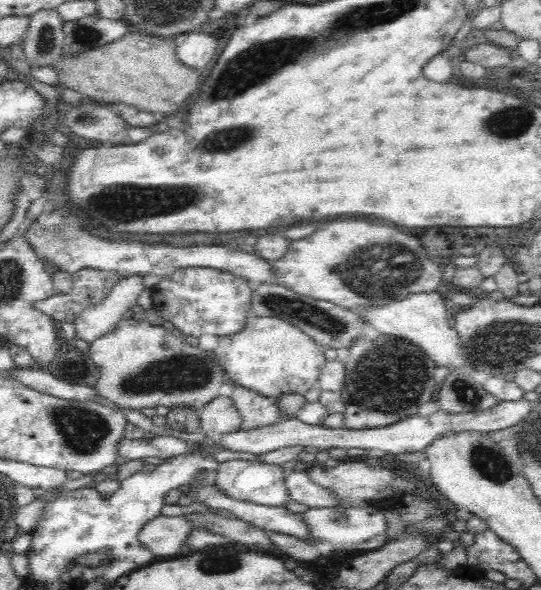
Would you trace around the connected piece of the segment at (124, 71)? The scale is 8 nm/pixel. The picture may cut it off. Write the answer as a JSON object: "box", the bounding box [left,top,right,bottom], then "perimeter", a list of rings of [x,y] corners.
{"box":[49,36,199,114],"perimeter":[[[122,36],[121,40],[93,48],[85,52],[71,52],[71,54],[59,54],[49,67],[55,69],[55,86],[67,90],[75,90],[87,98],[97,100],[97,103],[107,104],[107,102],[117,102],[117,104],[131,104],[139,110],[147,112],[161,112],[161,114],[171,114],[177,108],[181,108],[195,92],[199,84],[199,74],[193,69],[181,66],[181,62],[175,58],[175,44],[171,40],[159,40],[159,44],[149,44],[147,48],[139,48],[141,44],[137,42],[135,36]]]}

